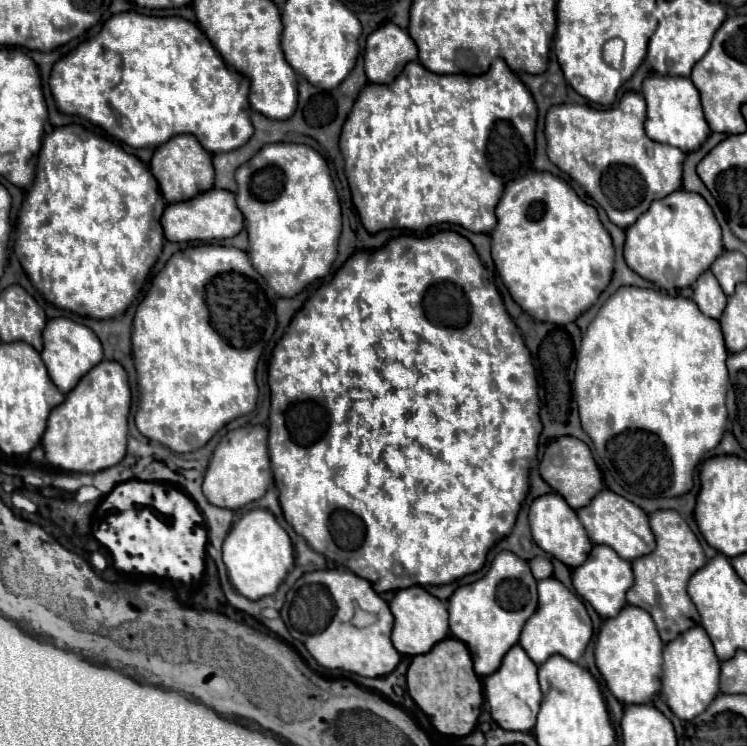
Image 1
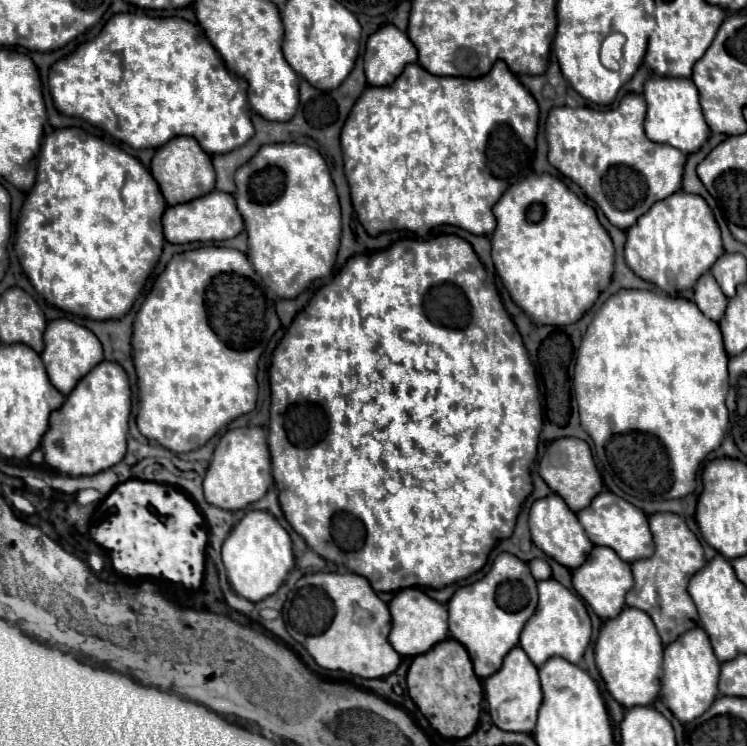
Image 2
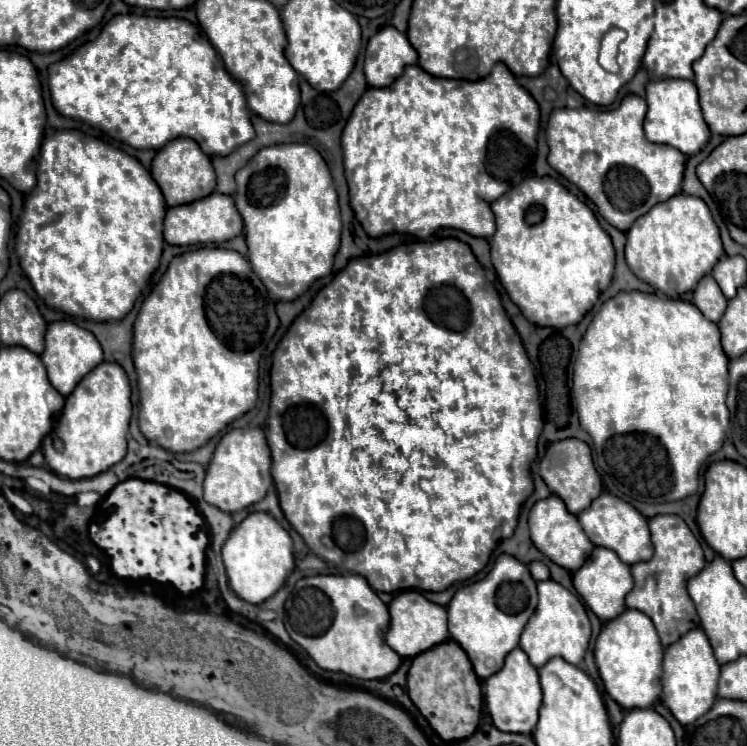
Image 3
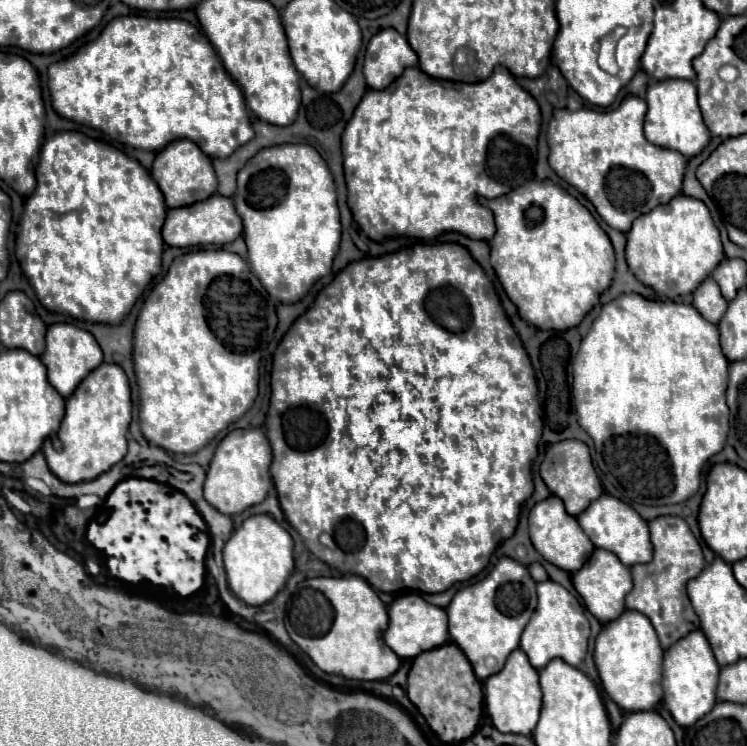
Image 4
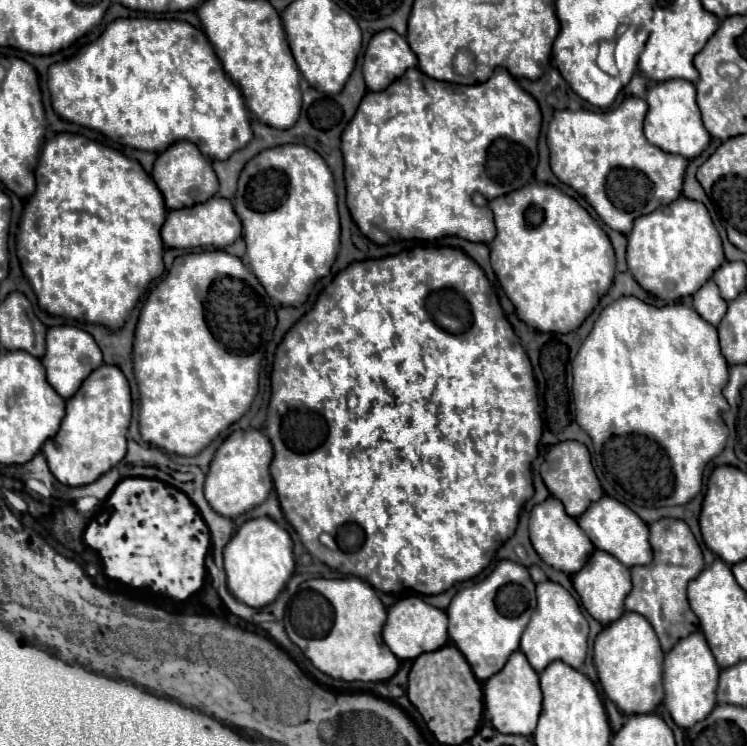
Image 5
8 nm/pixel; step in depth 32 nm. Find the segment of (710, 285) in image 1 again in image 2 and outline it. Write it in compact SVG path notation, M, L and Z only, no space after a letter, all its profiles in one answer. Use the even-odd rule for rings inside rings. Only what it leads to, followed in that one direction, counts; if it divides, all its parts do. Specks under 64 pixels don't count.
M706 272L704 276L700 276L700 280L694 286L694 302L704 316L718 322L720 316L724 314L728 300L726 300L724 292L720 290L716 278L710 272Z

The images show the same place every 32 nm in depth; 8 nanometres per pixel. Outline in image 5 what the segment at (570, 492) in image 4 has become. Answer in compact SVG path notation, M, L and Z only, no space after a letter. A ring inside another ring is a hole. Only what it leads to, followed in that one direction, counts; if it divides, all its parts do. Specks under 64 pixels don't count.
M566 440L560 444L554 444L548 452L546 458L540 466L540 476L544 480L544 484L548 486L550 494L556 496L558 500L562 500L566 512L572 518L578 518L580 512L584 512L584 508L588 508L588 504L596 502L604 492L602 486L596 478L596 472L592 468L590 462L590 452L582 442L574 442L574 440Z

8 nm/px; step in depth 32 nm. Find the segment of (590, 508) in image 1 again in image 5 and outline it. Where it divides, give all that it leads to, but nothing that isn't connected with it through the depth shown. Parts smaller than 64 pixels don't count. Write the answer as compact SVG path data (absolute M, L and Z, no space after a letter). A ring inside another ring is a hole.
M604 494L600 500L592 502L590 508L582 516L578 516L578 524L580 524L580 528L584 528L586 536L592 540L594 548L610 552L624 566L632 568L632 566L652 562L652 546L648 542L648 526L646 526L646 522L636 512L632 512L626 504L618 502L616 498Z

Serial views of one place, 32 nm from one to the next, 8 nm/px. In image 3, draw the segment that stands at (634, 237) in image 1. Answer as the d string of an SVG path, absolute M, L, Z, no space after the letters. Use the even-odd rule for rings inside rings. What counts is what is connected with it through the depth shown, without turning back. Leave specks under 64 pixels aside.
M684 192L656 204L650 212L640 216L626 236L626 262L630 270L670 298L694 290L700 276L710 274L716 260L724 254L720 230L706 202Z

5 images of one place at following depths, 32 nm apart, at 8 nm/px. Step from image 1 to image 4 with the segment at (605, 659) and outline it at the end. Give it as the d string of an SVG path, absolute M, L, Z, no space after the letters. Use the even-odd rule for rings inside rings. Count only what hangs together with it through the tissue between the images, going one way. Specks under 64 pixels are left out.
M626 610L616 620L604 624L602 632L596 638L594 662L596 662L596 668L598 668L598 674L600 674L600 680L602 680L606 694L626 712L652 710L662 698L662 654L664 654L664 650L660 646L656 630L652 628L652 622L642 612Z

